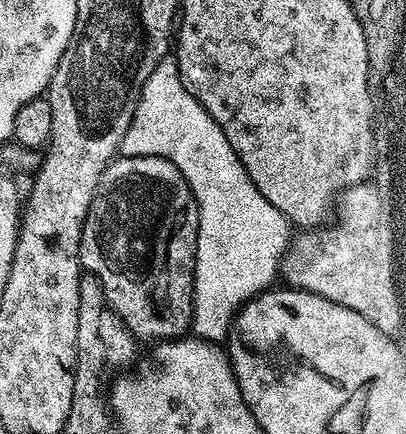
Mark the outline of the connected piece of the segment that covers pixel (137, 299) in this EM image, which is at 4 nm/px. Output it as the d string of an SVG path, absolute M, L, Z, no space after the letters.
M122 156L106 167L105 179L108 183L100 196L100 212L95 211L88 226L82 230L81 267L89 275L97 276L106 291L106 301L135 338L142 339L143 336L154 342L159 338L181 337L185 333L182 331L185 328L187 331L194 319L198 204L192 190L177 166L159 156Z

